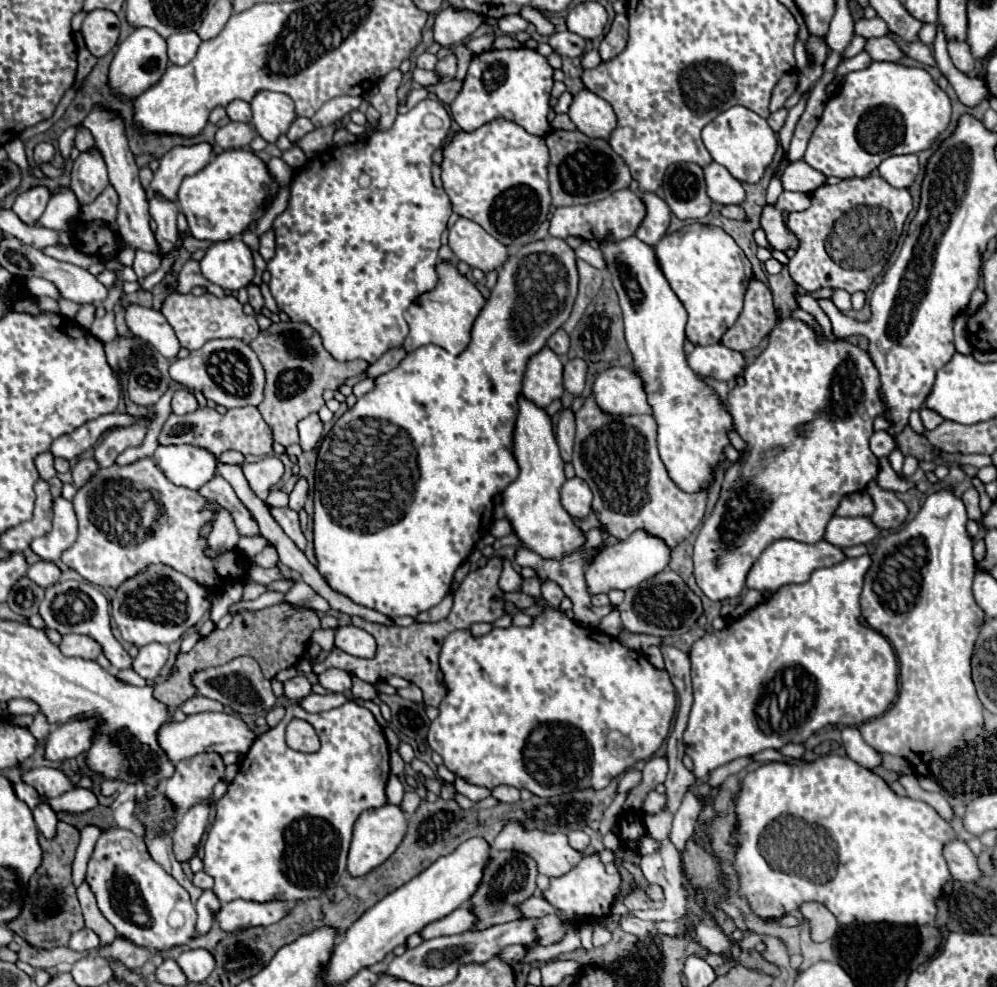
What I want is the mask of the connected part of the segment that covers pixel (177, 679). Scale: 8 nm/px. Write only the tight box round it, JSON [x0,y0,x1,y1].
[154,602,320,708]

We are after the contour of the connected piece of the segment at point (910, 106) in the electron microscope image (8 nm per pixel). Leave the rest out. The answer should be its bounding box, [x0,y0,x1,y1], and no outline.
[804,62,952,178]

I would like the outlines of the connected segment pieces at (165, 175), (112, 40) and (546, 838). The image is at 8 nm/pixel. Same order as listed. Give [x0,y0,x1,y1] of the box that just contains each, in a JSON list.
[[146,144,212,200],[82,10,120,56],[492,824,584,878]]

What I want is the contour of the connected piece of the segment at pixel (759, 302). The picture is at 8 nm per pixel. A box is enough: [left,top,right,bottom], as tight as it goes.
[722,278,776,352]

